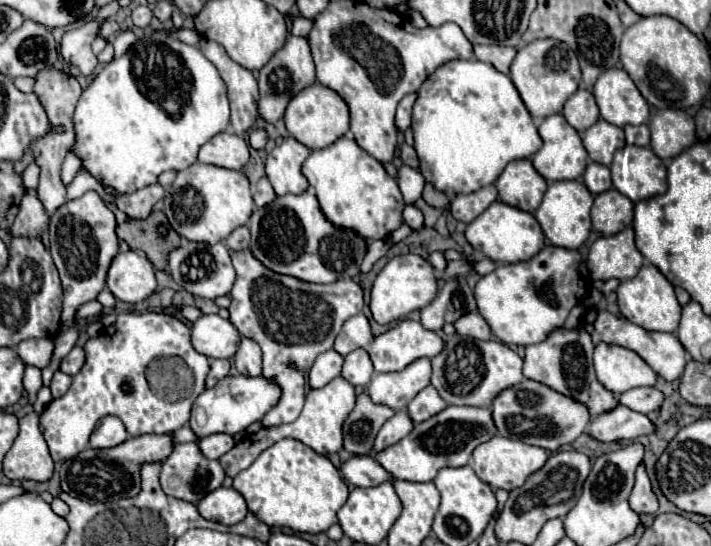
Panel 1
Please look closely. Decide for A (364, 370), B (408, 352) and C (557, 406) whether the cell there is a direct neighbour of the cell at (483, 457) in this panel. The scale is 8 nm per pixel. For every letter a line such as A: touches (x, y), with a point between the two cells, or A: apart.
A: apart
B: apart
C: touches (522, 442)

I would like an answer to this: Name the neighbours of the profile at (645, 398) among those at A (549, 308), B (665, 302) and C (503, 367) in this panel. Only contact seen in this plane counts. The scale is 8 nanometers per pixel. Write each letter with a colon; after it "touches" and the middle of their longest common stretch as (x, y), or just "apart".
A: apart
B: apart
C: apart

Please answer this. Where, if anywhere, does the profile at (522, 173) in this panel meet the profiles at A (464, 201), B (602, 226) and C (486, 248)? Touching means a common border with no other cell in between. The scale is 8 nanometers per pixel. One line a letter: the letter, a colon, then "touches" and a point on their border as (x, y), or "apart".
A: touches (496, 190)
B: apart
C: touches (515, 206)

